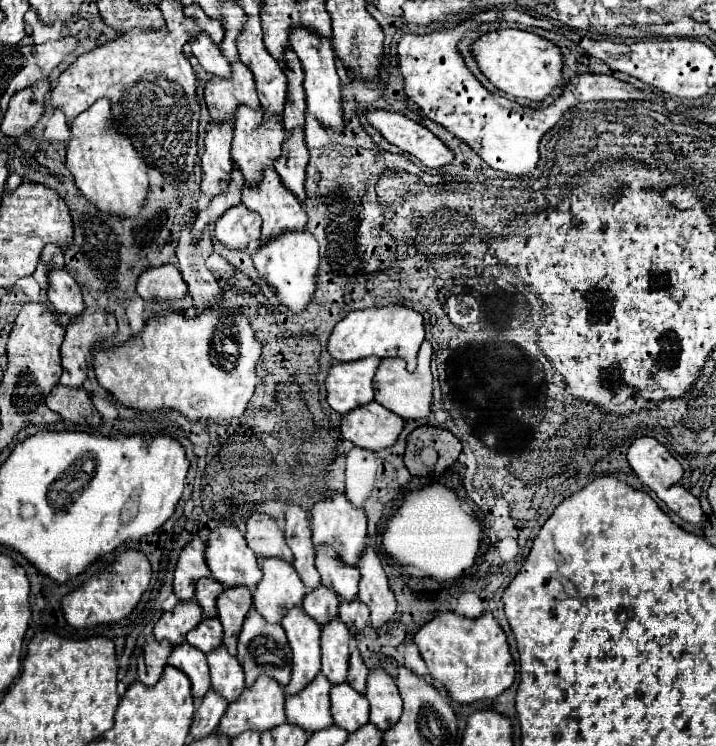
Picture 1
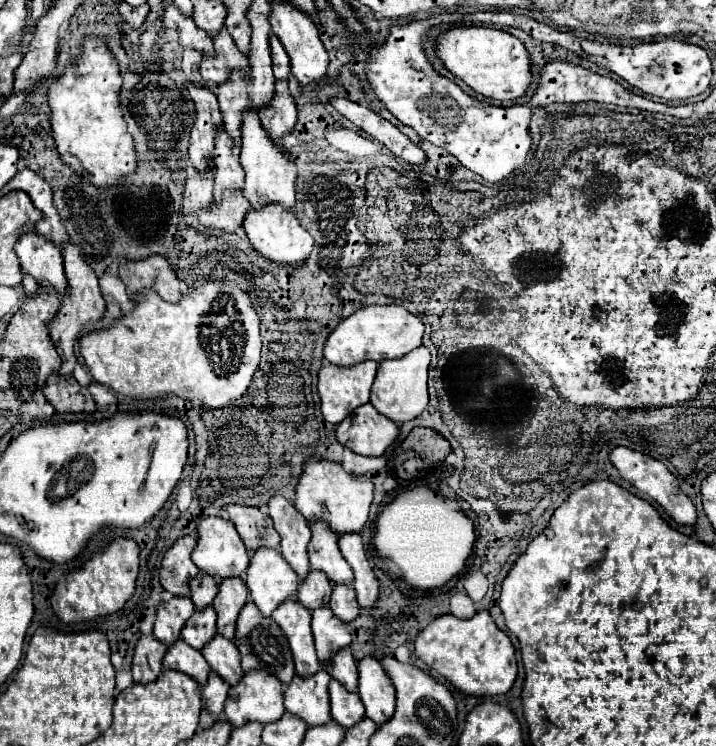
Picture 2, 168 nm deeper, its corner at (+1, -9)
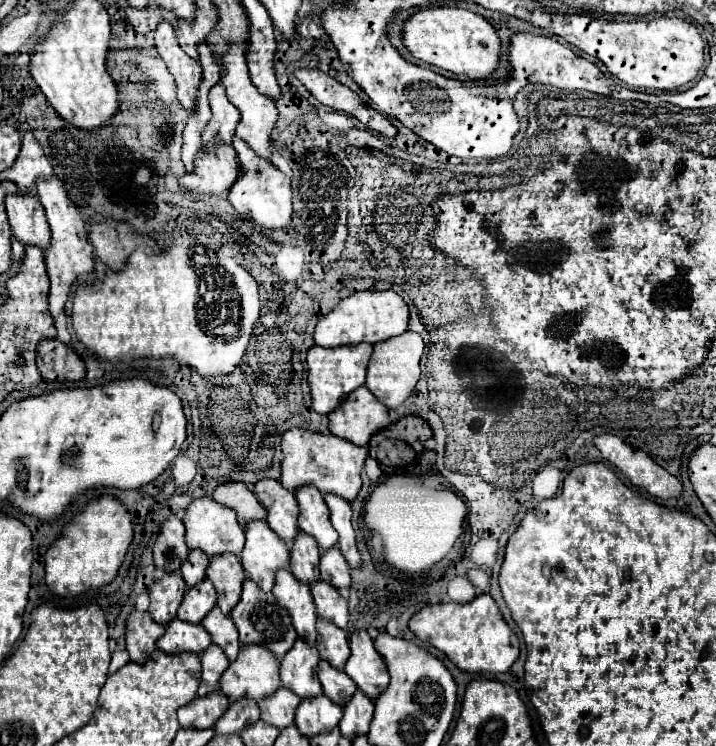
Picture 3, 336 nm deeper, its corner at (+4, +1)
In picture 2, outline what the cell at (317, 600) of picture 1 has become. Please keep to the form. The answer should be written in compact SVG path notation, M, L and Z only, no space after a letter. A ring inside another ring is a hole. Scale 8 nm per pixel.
M310 570L306 580L298 588L298 602L308 610L316 610L322 604L328 604L330 594L332 594L332 586L326 580L326 576L322 572Z

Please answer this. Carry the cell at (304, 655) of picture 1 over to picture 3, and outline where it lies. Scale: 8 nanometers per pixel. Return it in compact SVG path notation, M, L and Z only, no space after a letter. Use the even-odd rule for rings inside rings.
M283 568L275 576L273 594L279 600L279 604L283 604L289 610L297 634L305 638L309 644L313 644L317 636L315 634L317 618L315 618L315 604L309 586L305 582L299 582L289 570Z

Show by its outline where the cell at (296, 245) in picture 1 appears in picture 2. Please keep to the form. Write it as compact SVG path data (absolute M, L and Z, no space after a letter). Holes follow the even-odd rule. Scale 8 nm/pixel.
M270 204L258 212L250 210L244 220L244 230L248 234L252 248L260 256L264 256L266 260L276 262L276 264L288 264L288 266L304 264L314 246L312 236L298 224L298 220L294 218L294 212L284 210L280 204Z

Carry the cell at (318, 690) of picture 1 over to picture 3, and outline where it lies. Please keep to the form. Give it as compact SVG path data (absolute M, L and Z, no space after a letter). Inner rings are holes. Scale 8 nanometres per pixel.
M297 638L293 648L281 660L281 682L285 688L293 690L299 698L315 698L323 694L321 682L317 678L319 652L315 646Z

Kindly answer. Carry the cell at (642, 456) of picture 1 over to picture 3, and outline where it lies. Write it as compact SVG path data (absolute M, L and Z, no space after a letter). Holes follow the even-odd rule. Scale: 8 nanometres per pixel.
M613 434L595 436L593 444L599 448L601 456L617 466L637 488L663 500L681 496L681 482L665 468L661 468L653 458L649 458L643 450L627 446L621 438Z

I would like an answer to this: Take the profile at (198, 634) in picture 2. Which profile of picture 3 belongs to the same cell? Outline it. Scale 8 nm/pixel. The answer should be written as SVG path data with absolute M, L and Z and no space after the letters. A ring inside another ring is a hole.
M205 578L203 582L199 582L199 586L191 586L185 592L183 602L177 610L177 618L191 622L191 624L199 624L203 620L203 616L215 606L215 602L217 602L215 588Z

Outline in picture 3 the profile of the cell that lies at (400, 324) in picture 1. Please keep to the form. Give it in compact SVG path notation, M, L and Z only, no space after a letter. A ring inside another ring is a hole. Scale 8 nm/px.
M393 290L355 292L353 296L341 300L327 316L323 316L317 322L315 344L323 348L335 348L335 346L359 344L359 342L377 344L403 334L407 330L407 322L409 322L409 308L397 292Z

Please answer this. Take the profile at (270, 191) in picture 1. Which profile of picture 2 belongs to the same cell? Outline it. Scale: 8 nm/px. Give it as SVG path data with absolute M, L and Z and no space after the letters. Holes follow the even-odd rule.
M250 112L244 116L242 122L242 154L240 154L240 164L246 172L246 184L242 194L250 202L252 210L264 208L266 204L282 204L282 208L292 210L296 204L296 192L294 192L294 180L296 180L296 166L294 162L282 152L278 146L272 144L268 138L268 132L262 128L258 114Z

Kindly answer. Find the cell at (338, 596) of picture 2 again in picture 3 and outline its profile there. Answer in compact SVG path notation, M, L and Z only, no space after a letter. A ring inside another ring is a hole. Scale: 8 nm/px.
M339 546L325 550L321 554L321 578L329 584L333 584L335 588L349 588L351 586L351 576L349 576L349 566L343 558L343 554L339 554Z

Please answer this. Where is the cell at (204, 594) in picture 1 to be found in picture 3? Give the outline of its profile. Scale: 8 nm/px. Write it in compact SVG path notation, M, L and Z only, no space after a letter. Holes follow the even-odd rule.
M191 550L187 556L187 562L183 562L181 566L181 574L187 582L187 586L195 586L205 578L205 570L209 564L209 556L203 554L203 550Z

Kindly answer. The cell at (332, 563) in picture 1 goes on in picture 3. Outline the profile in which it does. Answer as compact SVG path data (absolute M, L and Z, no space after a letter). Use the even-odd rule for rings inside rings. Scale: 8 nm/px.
M301 486L295 490L299 504L299 528L311 534L321 550L327 550L337 544L337 534L329 520L329 510L323 500L323 494L315 486Z

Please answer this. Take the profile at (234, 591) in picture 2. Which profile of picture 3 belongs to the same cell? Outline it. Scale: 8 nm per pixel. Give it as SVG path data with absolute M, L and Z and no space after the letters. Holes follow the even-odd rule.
M219 554L219 558L211 558L207 578L217 590L217 606L223 614L229 614L241 598L241 586L245 580L241 560L235 554Z

